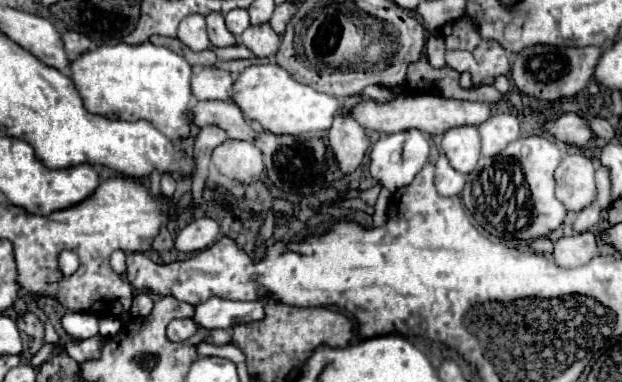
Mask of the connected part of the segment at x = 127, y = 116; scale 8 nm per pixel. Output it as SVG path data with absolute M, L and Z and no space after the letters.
M123 42L115 46L103 44L71 60L69 72L87 112L109 120L147 120L173 142L189 136L187 112L191 100L191 66L183 60L183 56L171 52L169 48L155 46L151 42L137 46Z

